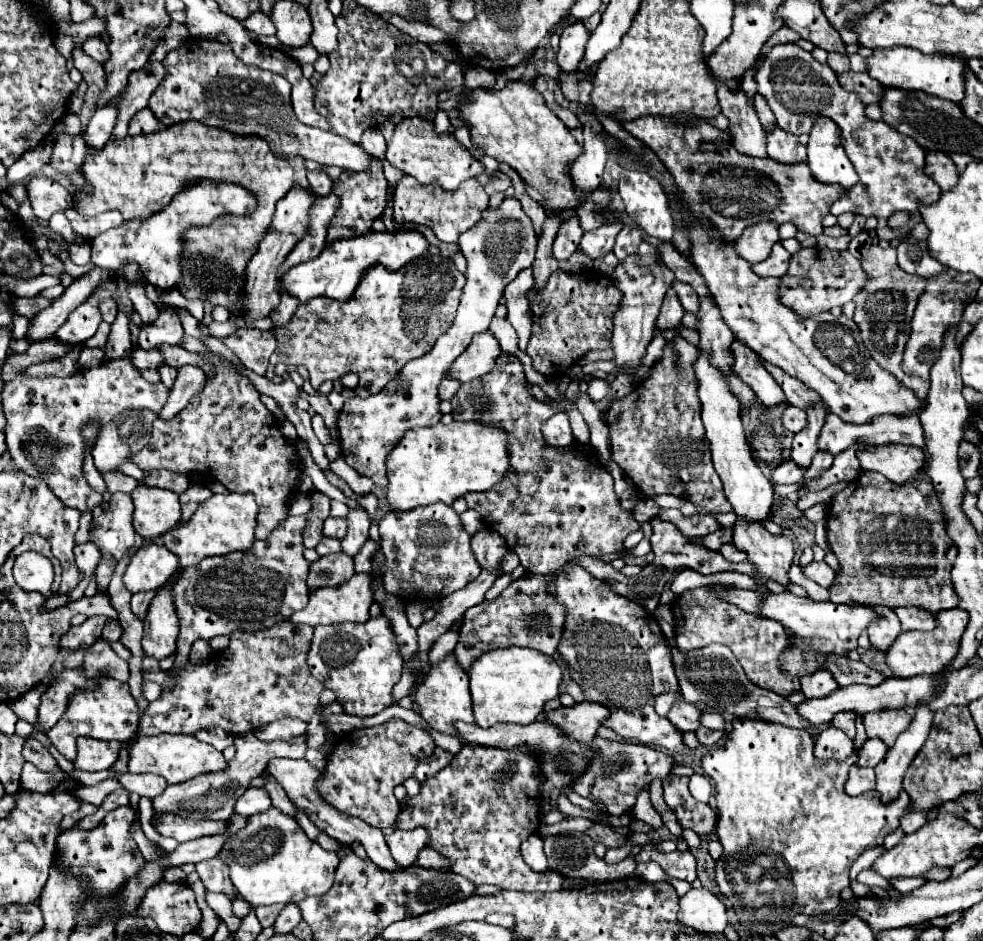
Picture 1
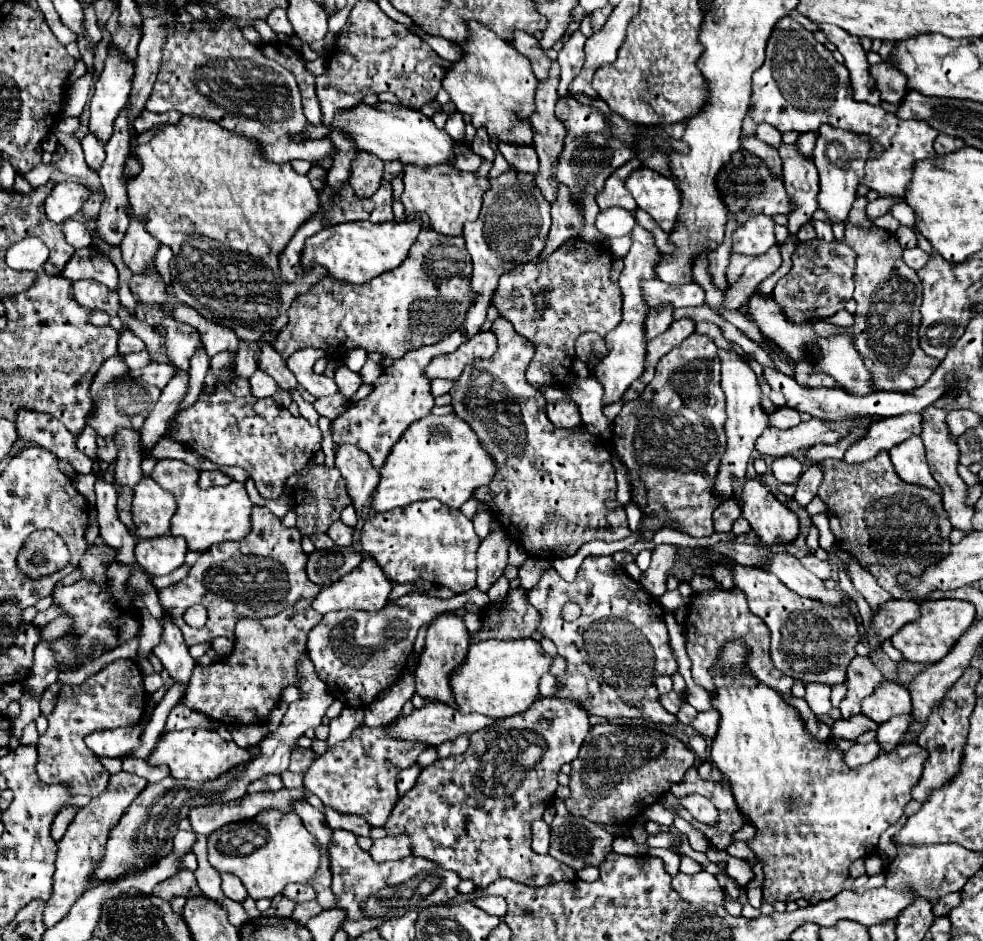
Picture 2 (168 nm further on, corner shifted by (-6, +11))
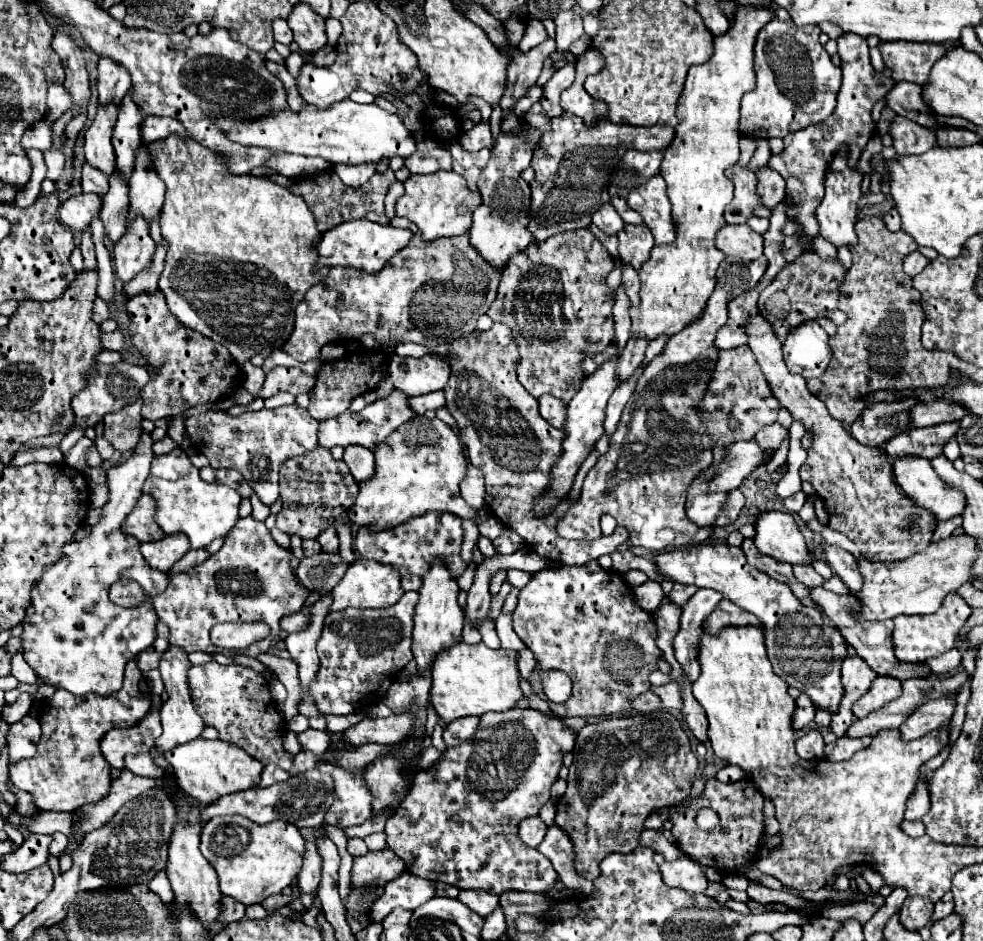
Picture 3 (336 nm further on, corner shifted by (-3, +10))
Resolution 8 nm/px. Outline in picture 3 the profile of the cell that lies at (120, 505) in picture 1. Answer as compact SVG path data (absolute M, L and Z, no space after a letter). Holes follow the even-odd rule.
M141 397L125 409L107 413L105 421L105 439L117 451L133 451L141 437Z

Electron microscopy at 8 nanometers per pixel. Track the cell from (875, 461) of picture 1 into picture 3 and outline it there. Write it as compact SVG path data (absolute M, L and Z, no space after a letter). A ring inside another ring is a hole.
M905 457L893 461L893 471L901 489L923 509L931 511L937 521L963 515L967 505L965 495L945 485L933 471L929 459Z

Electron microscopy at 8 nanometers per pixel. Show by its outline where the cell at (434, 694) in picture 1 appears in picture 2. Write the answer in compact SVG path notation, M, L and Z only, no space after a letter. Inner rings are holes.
M452 614L434 618L426 632L426 644L424 644L424 652L420 656L420 664L416 666L416 672L414 672L416 674L416 692L430 702L454 704L450 680L452 680L452 672L456 672L456 668L460 668L460 664L464 664L468 648L470 648L470 634L468 634L462 618L456 618Z

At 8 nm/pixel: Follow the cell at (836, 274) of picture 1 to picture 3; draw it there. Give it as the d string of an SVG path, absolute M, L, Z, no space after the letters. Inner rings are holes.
M801 253L795 263L785 265L773 279L773 283L761 291L757 301L759 313L771 323L779 341L785 341L787 333L803 321L817 319L825 311L835 309L839 301L839 285L845 279L845 271L839 261L825 261L817 253Z

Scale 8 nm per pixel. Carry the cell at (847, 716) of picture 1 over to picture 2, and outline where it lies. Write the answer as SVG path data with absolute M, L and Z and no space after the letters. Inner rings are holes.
M856 656L848 666L848 694L840 702L842 718L860 714L860 702L870 696L882 680L882 672L870 662L868 656Z

